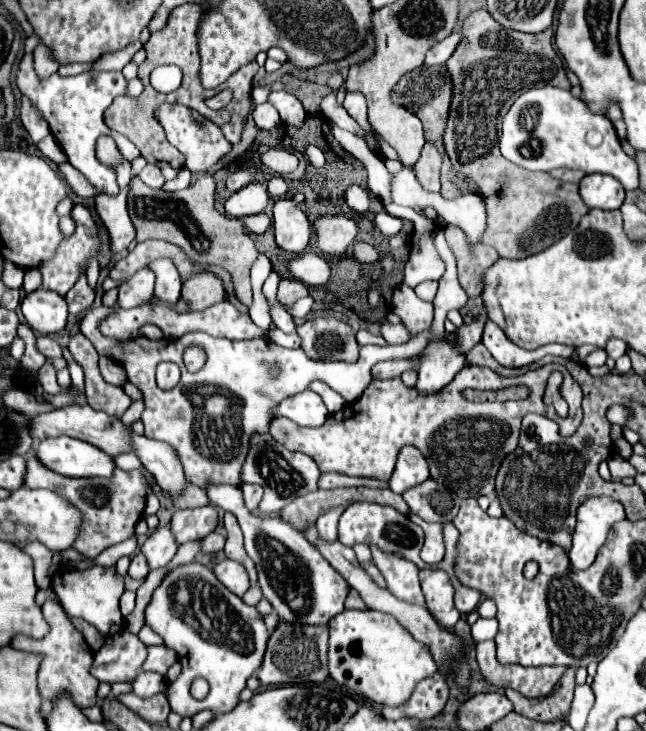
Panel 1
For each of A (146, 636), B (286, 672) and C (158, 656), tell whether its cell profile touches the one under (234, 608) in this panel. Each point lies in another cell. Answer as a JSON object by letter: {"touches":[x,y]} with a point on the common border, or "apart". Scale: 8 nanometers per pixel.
{"A":{"touches":[155,632]},"B":{"touches":[263,653]},"C":{"touches":[173,650]}}

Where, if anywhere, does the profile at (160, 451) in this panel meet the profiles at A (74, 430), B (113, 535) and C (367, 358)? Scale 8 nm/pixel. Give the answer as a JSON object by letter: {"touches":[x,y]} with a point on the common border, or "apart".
{"A":{"touches":[129,440]},"B":{"touches":[149,475]},"C":{"touches":[173,450]}}

